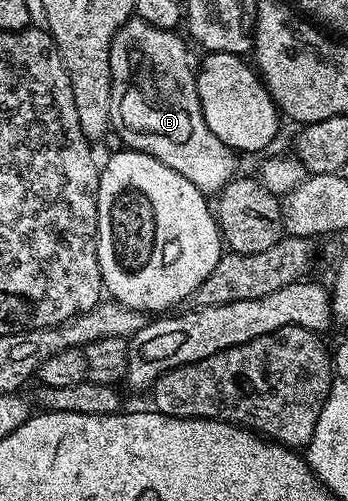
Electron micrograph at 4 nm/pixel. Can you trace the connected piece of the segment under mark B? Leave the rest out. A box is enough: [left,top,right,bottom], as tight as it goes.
[110,19,236,195]

